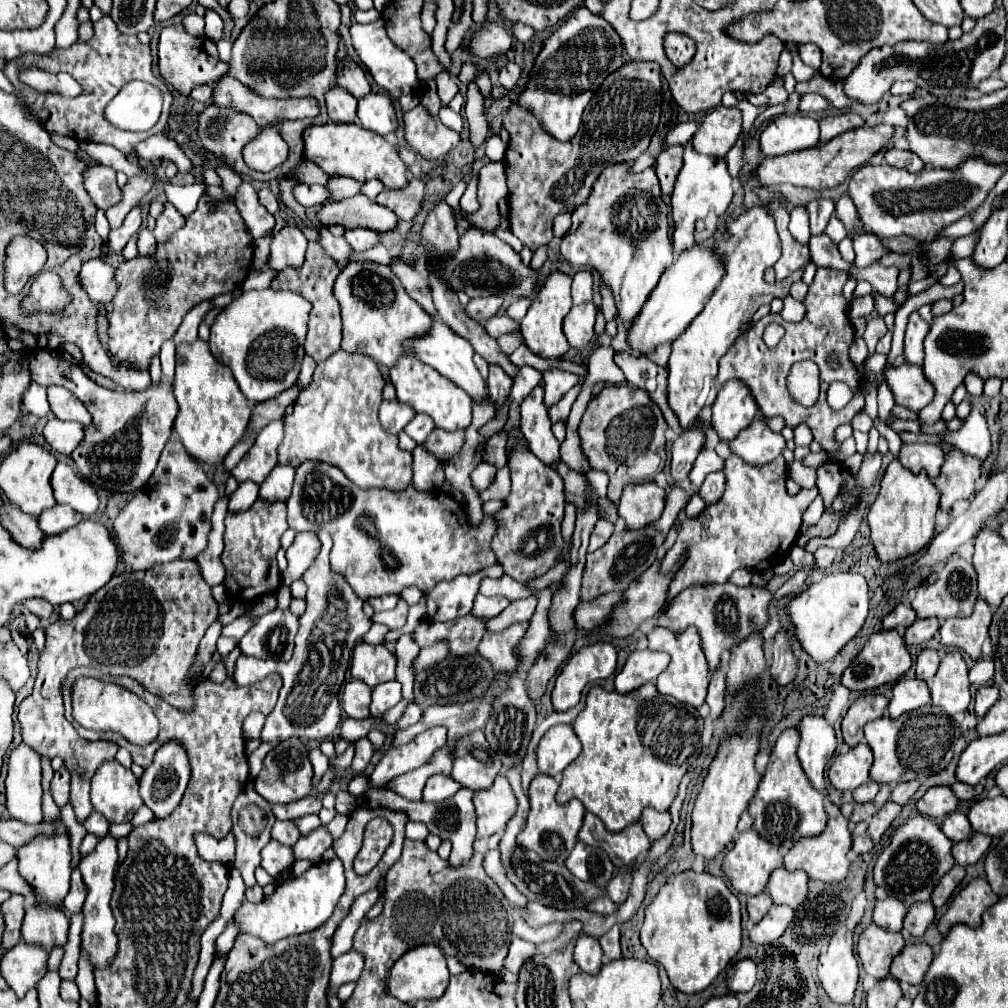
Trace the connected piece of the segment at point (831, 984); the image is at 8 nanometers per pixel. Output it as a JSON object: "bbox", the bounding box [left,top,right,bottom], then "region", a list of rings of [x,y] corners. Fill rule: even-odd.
{"bbox":[819,924,859,1004],"region":[[[837,924],[835,934],[829,940],[829,946],[819,956],[819,978],[825,992],[837,1004],[847,1004],[853,1000],[853,992],[859,978],[857,960],[853,954],[853,934],[855,928],[847,924]]]}

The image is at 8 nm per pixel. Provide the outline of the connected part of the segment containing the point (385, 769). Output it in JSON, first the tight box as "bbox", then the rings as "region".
{"bbox":[369,726,447,784],"region":[[[435,726],[417,734],[413,742],[387,750],[387,754],[377,762],[373,774],[369,776],[369,784],[387,784],[395,776],[419,768],[431,758],[435,748],[443,746],[445,734],[447,730],[443,726]]]}

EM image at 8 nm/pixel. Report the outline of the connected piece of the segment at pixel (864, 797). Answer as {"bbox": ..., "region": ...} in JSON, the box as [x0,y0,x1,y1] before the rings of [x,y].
{"bbox":[853,780,879,804],"region":[[[867,780],[865,784],[853,790],[853,798],[857,804],[865,804],[871,802],[877,796],[877,792],[879,792],[879,784],[875,784],[875,780]]]}

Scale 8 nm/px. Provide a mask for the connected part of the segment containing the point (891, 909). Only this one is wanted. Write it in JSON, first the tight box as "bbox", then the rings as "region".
{"bbox":[873,896,907,932],"region":[[[889,896],[887,900],[877,900],[875,912],[873,912],[873,922],[879,924],[885,930],[901,932],[905,916],[907,916],[905,904],[899,902],[899,900],[895,900],[893,896]]]}

